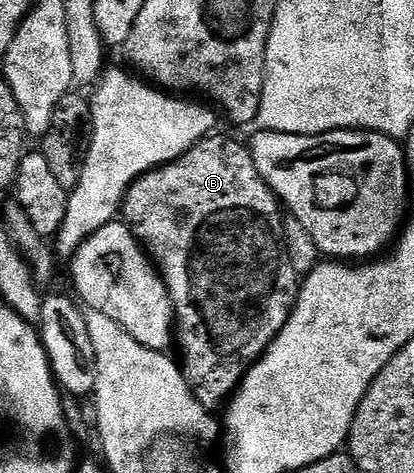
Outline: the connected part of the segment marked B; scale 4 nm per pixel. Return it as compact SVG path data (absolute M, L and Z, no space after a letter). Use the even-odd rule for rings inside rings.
M209 135L190 151L186 151L177 161L171 161L168 165L160 165L157 169L151 169L144 173L133 183L124 195L122 206L122 221L128 230L136 236L137 241L144 246L149 257L152 258L159 274L164 278L164 285L168 288L168 297L172 301L174 314L174 345L180 348L178 364L184 373L186 383L192 389L192 394L209 411L223 406L240 388L248 369L258 358L268 350L268 344L282 331L282 327L288 322L292 308L296 305L298 292L298 278L294 267L290 267L290 255L286 255L284 246L284 223L282 205L272 188L264 182L258 167L252 158L251 148L232 137L216 137Z

